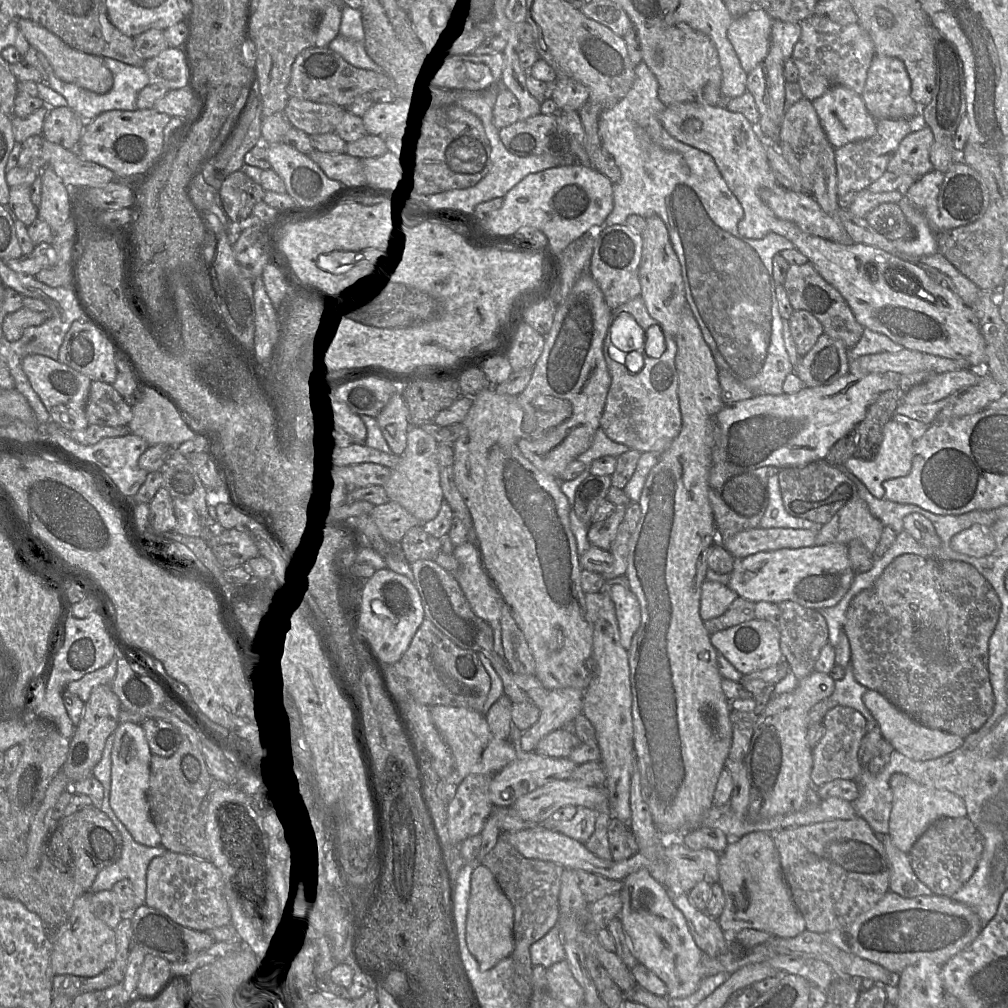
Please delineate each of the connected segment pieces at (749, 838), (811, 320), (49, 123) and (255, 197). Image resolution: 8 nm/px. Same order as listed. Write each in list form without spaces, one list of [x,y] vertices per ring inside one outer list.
[[[751,832],[738,840],[731,840],[725,851],[718,854],[717,883],[725,896],[725,906],[718,924],[727,936],[743,929],[756,929],[772,937],[792,938],[806,930],[805,919],[795,905],[783,876],[780,855],[772,833]]]
[[[793,310],[789,327],[797,353],[803,357],[824,333],[821,323],[809,312]]]
[[[67,106],[49,109],[44,119],[43,138],[67,150],[76,151],[86,121]]]
[[[240,170],[227,176],[218,191],[223,210],[232,223],[249,217],[254,205],[263,200],[264,192],[260,184]]]

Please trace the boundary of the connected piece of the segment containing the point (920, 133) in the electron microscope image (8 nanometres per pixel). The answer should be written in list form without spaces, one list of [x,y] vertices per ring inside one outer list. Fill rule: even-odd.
[[[926,123],[917,124],[901,141],[890,159],[887,170],[895,174],[906,174],[915,181],[933,171],[930,148],[934,142],[932,130]]]

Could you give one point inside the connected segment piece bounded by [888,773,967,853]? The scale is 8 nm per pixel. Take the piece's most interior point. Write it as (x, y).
(915, 807)

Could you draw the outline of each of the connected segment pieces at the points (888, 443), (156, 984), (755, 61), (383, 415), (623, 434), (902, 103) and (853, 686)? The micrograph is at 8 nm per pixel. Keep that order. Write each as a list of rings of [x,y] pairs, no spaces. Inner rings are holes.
[[[891,419],[884,427],[883,440],[875,458],[863,460],[858,457],[851,457],[844,462],[843,467],[857,477],[875,498],[883,500],[885,499],[883,482],[905,477],[910,473],[914,456],[914,443],[905,428]]]
[[[146,954],[137,984],[136,995],[139,997],[154,996],[169,977],[171,963],[165,958]]]
[[[761,7],[733,19],[727,37],[748,74],[765,60],[771,45],[774,19]]]
[[[400,391],[390,398],[376,418],[392,453],[402,455],[407,447],[410,423],[409,410]]]
[[[609,329],[603,343],[603,355],[611,375],[611,385],[600,419],[600,428],[612,441],[624,444],[640,453],[650,452],[660,455],[672,444],[681,430],[675,368],[676,341],[673,336],[664,335],[665,352],[659,358],[651,358],[643,352],[643,366],[636,373],[630,372],[625,364],[610,357]]]
[[[875,55],[868,69],[862,98],[875,120],[912,119],[920,115],[921,107],[911,98],[911,81],[902,60]]]
[[[850,664],[845,668],[844,677],[835,681],[833,693],[825,699],[828,709],[839,705],[848,706],[859,711],[867,721],[874,720],[863,702],[863,695],[867,691],[867,688],[855,679]]]

